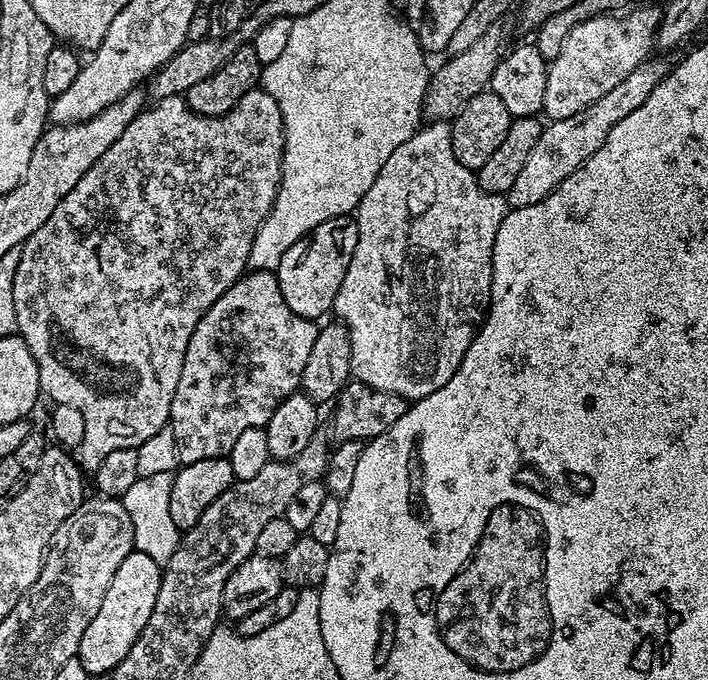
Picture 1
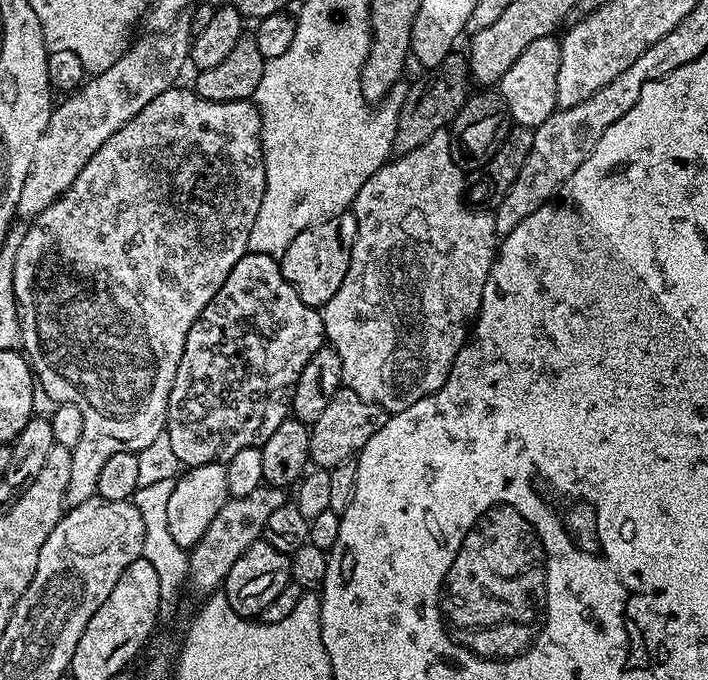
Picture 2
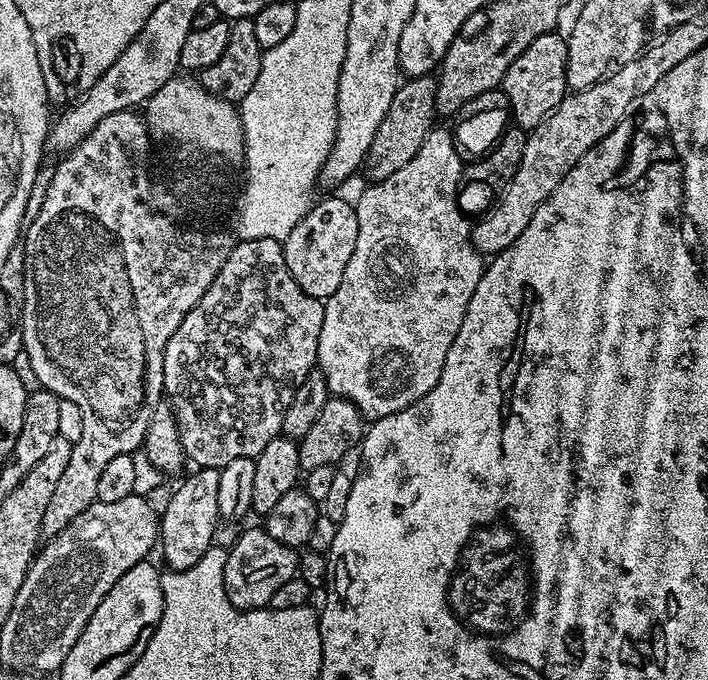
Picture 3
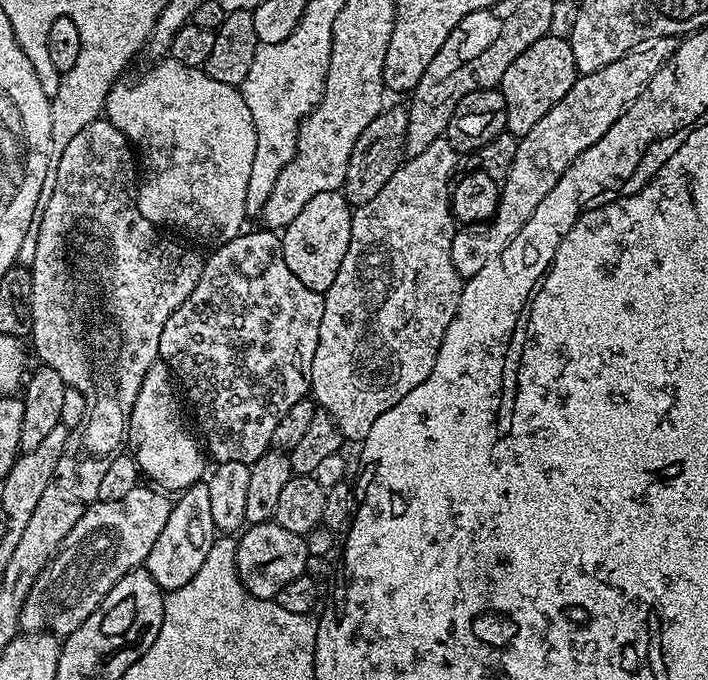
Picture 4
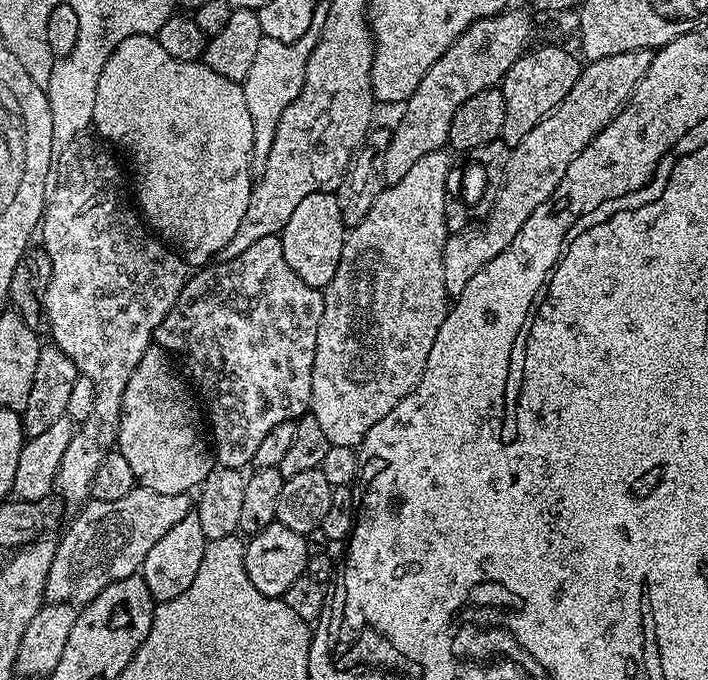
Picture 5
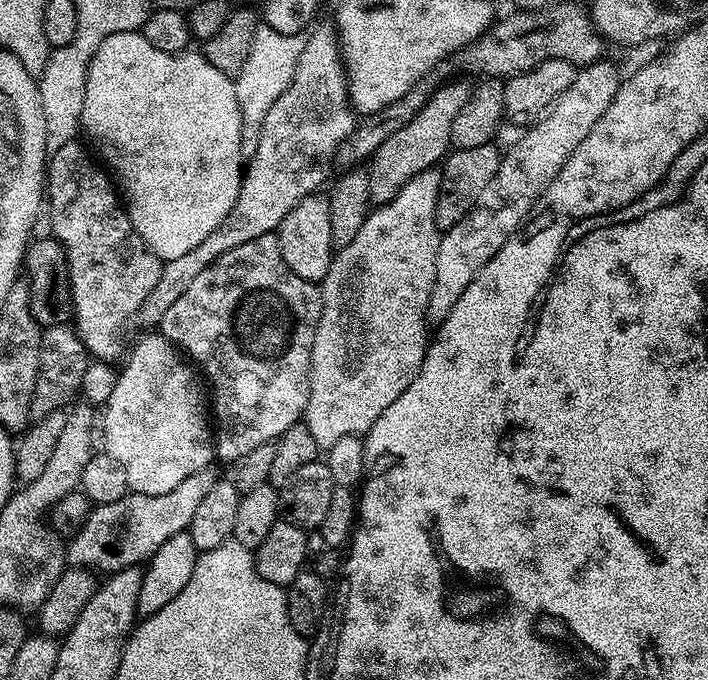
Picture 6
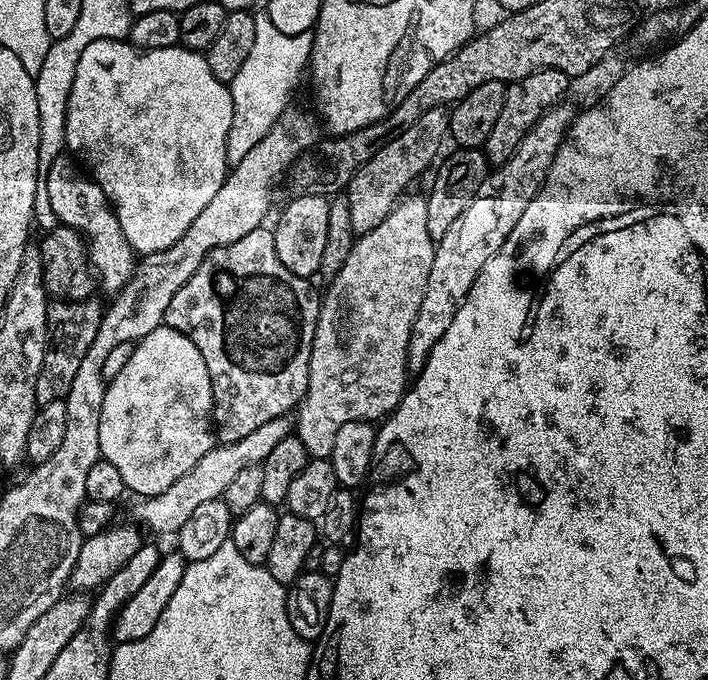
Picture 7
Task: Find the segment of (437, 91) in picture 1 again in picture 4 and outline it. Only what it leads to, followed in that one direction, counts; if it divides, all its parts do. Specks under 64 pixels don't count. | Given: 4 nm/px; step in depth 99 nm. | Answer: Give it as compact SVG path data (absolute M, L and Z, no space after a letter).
M385 107L383 112L362 130L362 138L354 146L354 154L350 154L350 166L346 166L346 178L342 189L344 197L349 204L359 206L370 202L390 182L390 178L400 169L402 161L405 159L404 143L406 142L406 130L408 129L408 109Z

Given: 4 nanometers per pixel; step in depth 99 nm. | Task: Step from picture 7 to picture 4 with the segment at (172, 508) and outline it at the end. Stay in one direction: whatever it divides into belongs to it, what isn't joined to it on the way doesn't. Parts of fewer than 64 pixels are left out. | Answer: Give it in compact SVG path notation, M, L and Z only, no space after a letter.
M137 486L126 498L100 500L78 518L78 526L66 534L54 558L38 574L22 606L20 626L24 632L51 632L57 638L68 636L102 602L106 594L127 572L141 567L154 550L166 518L170 518L173 501L155 487Z

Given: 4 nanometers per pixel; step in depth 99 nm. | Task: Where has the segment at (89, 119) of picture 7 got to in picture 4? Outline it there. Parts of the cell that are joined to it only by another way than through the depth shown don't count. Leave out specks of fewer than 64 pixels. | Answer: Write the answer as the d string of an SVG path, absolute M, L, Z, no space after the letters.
M171 58L164 59L161 64L146 69L137 80L117 79L108 89L103 115L111 124L118 126L118 130L122 130L122 134L132 145L138 157L140 173L136 190L136 205L142 218L146 218L161 230L171 230L173 233L185 232L196 240L216 240L212 242L217 245L225 244L245 231L244 219L249 215L246 210L246 186L250 186L250 166L254 166L254 150L256 149L254 118L250 118L250 106L246 106L244 93L237 85L218 82L218 78L210 78L210 74L206 74L203 68L186 66Z

